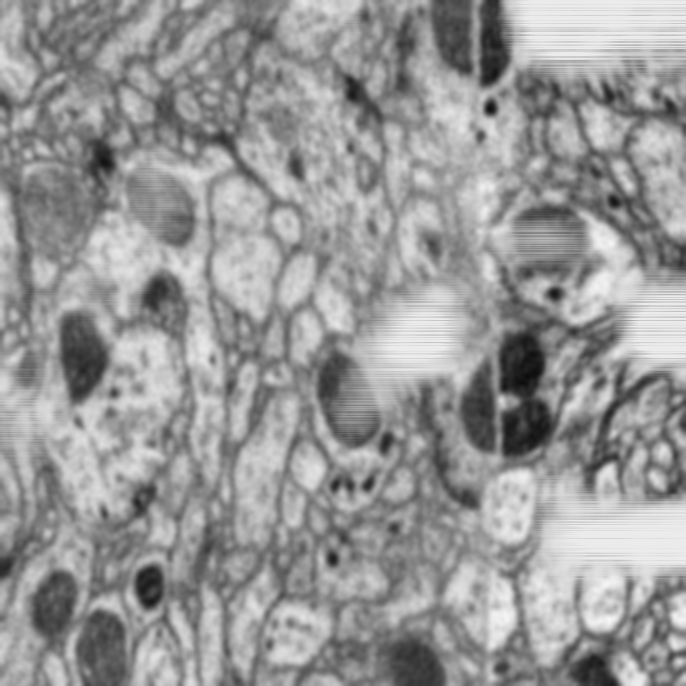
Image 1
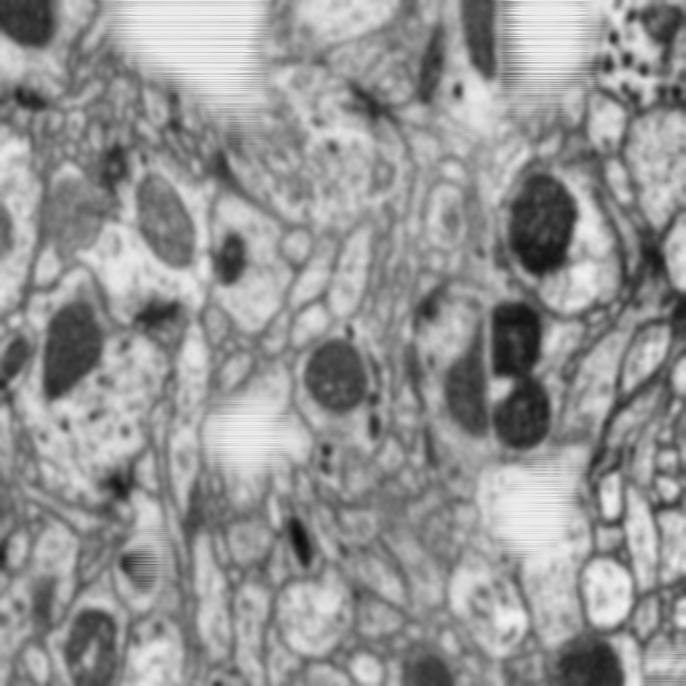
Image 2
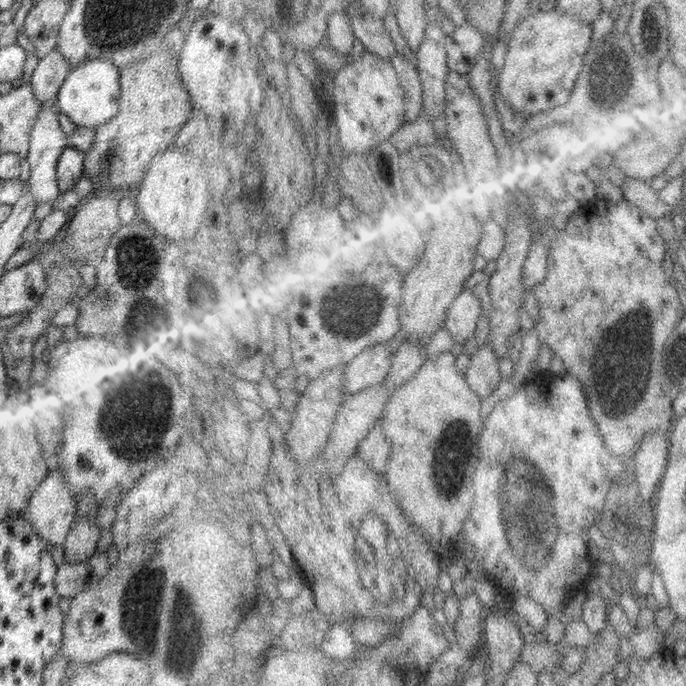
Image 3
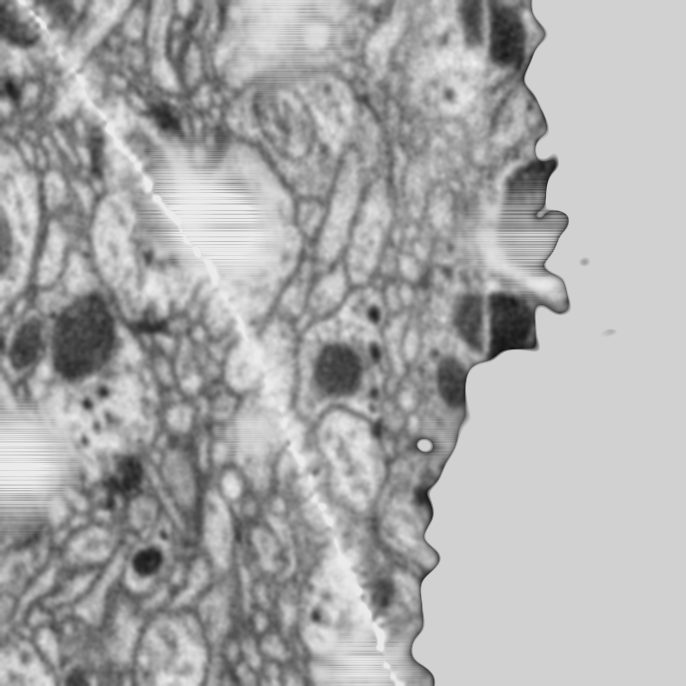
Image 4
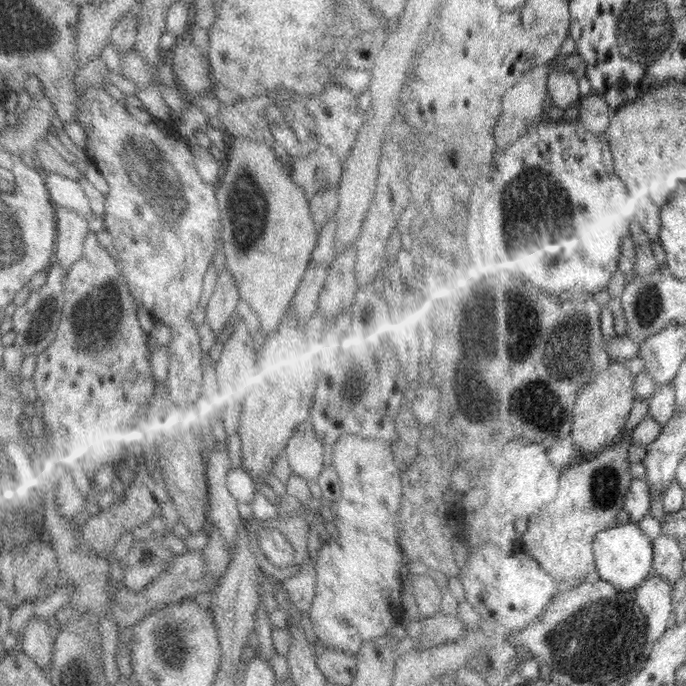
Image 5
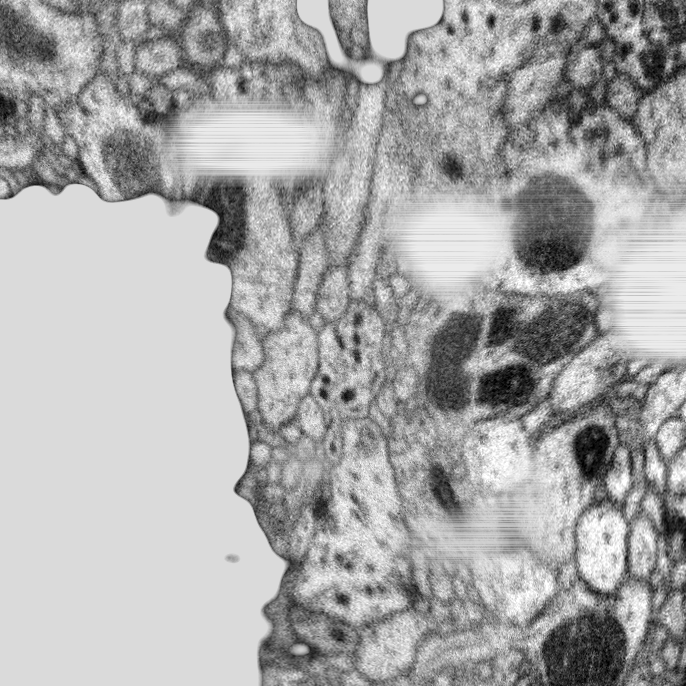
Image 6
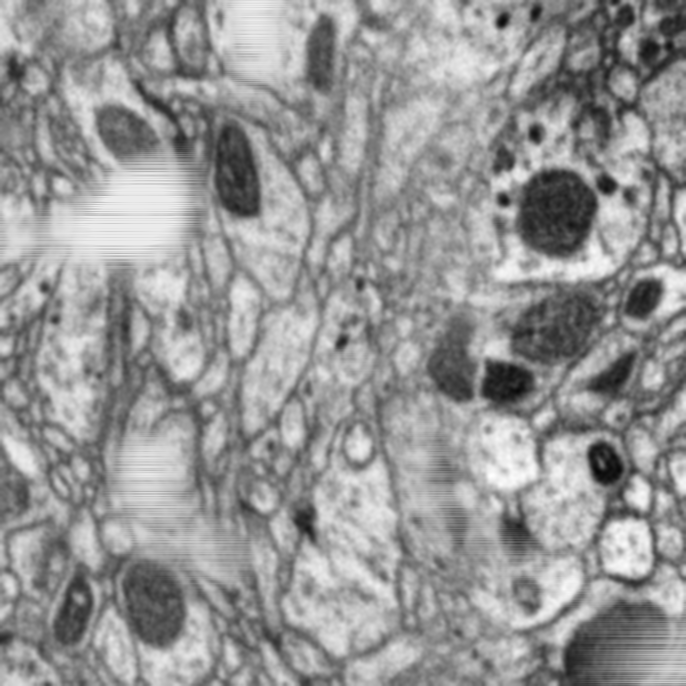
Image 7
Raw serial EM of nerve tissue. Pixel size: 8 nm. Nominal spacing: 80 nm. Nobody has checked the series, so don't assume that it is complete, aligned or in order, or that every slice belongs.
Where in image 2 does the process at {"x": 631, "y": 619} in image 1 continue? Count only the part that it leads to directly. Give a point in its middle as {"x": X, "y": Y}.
{"x": 644, "y": 538}

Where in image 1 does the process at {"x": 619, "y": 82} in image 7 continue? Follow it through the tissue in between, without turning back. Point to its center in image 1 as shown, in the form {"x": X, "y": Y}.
{"x": 605, "y": 126}

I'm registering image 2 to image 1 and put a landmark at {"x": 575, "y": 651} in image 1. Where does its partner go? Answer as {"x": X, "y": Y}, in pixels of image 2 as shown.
{"x": 578, "y": 655}

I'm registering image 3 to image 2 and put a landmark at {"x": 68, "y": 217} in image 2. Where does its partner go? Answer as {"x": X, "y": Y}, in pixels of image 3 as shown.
{"x": 633, "y": 510}

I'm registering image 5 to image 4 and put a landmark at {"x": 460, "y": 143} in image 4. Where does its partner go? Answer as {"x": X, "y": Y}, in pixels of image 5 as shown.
{"x": 462, "y": 153}

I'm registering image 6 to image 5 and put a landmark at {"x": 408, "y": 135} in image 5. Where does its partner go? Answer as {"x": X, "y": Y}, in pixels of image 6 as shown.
{"x": 400, "y": 140}

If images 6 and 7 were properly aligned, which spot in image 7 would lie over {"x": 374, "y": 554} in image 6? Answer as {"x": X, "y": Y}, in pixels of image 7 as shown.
{"x": 362, "y": 580}

